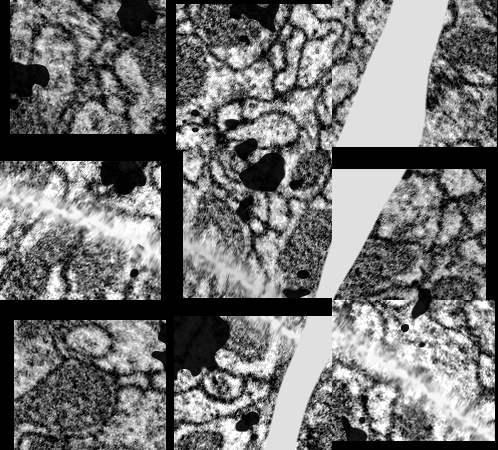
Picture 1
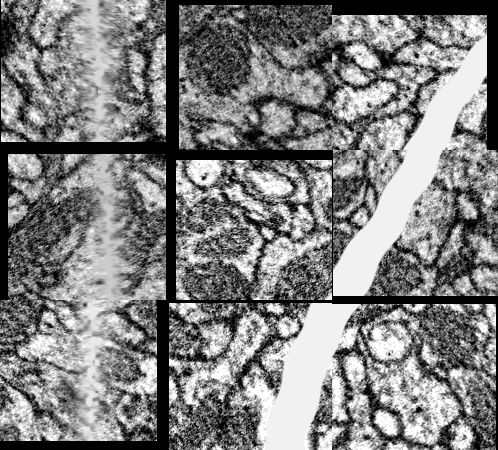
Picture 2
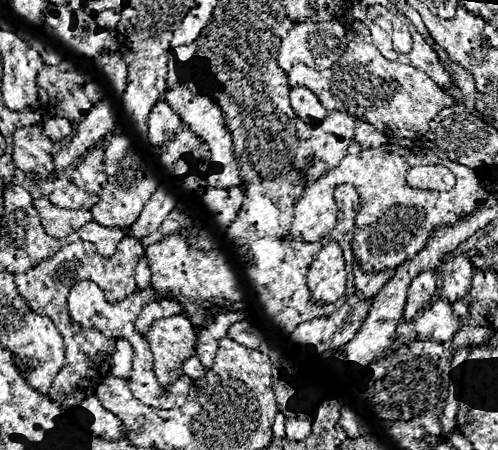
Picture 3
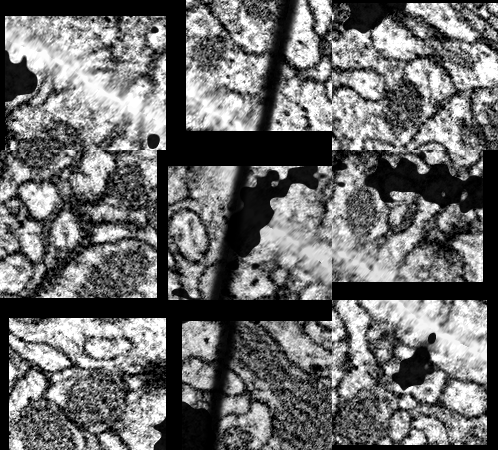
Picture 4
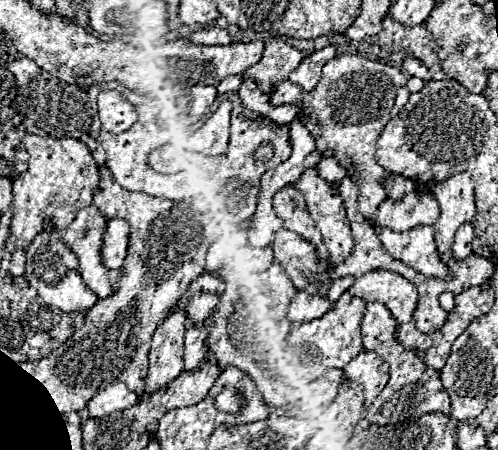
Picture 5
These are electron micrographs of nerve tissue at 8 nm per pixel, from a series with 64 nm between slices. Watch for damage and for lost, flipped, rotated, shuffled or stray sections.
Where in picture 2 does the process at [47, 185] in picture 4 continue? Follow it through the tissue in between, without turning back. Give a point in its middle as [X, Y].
[18, 161]

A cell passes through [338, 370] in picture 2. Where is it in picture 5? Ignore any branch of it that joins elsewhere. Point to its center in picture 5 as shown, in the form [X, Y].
[165, 355]

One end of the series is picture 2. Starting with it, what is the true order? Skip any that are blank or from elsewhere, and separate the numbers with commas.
2, 1, 5, 3, 4

